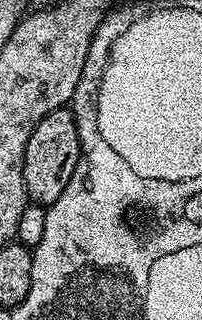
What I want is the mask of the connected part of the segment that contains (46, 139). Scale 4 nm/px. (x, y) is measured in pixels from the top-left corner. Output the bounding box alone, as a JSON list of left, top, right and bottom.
[22,109,80,206]

